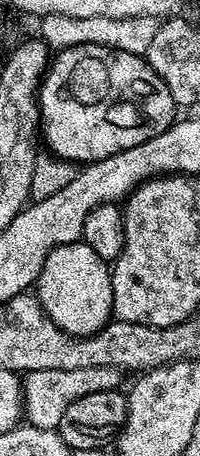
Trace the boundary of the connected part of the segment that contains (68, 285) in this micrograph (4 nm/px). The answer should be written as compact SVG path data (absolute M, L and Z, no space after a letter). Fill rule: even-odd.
M82 241L56 246L48 259L44 259L44 267L36 282L36 296L42 310L52 323L73 337L87 337L89 333L103 329L114 311L110 270L108 262L100 259L100 255Z

